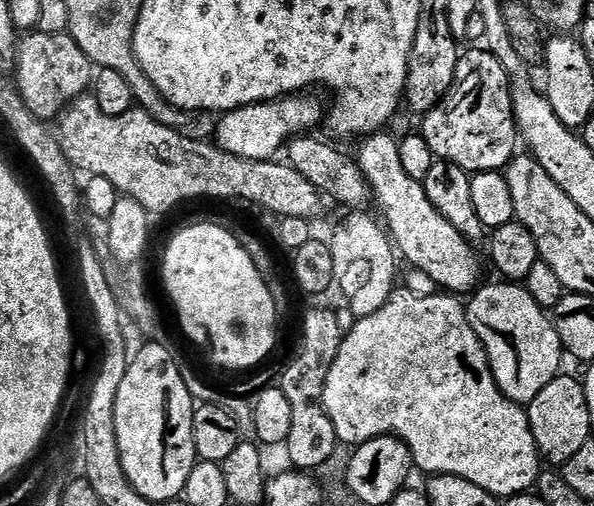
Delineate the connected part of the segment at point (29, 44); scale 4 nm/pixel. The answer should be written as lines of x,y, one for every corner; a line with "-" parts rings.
40,30
26,33
16,43
16,88
25,105
41,121
54,121
81,95
91,90
95,64
69,33
49,35

